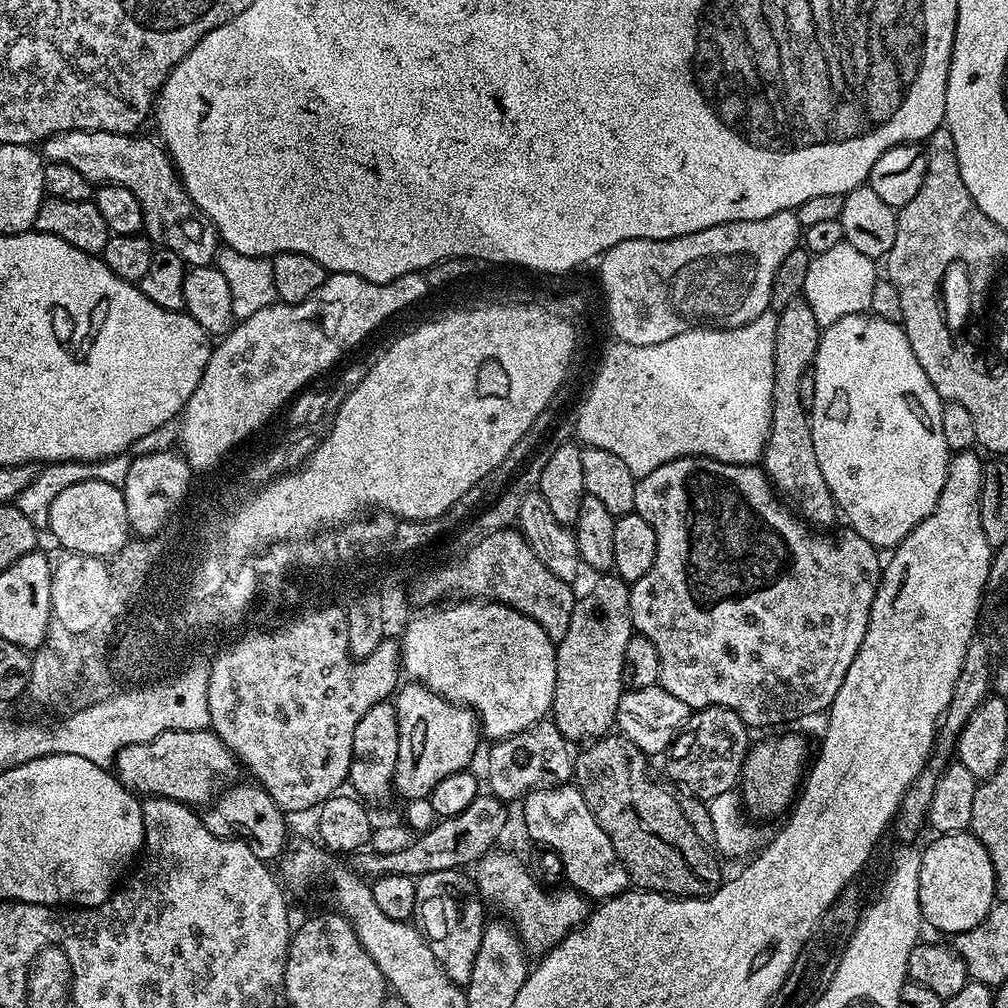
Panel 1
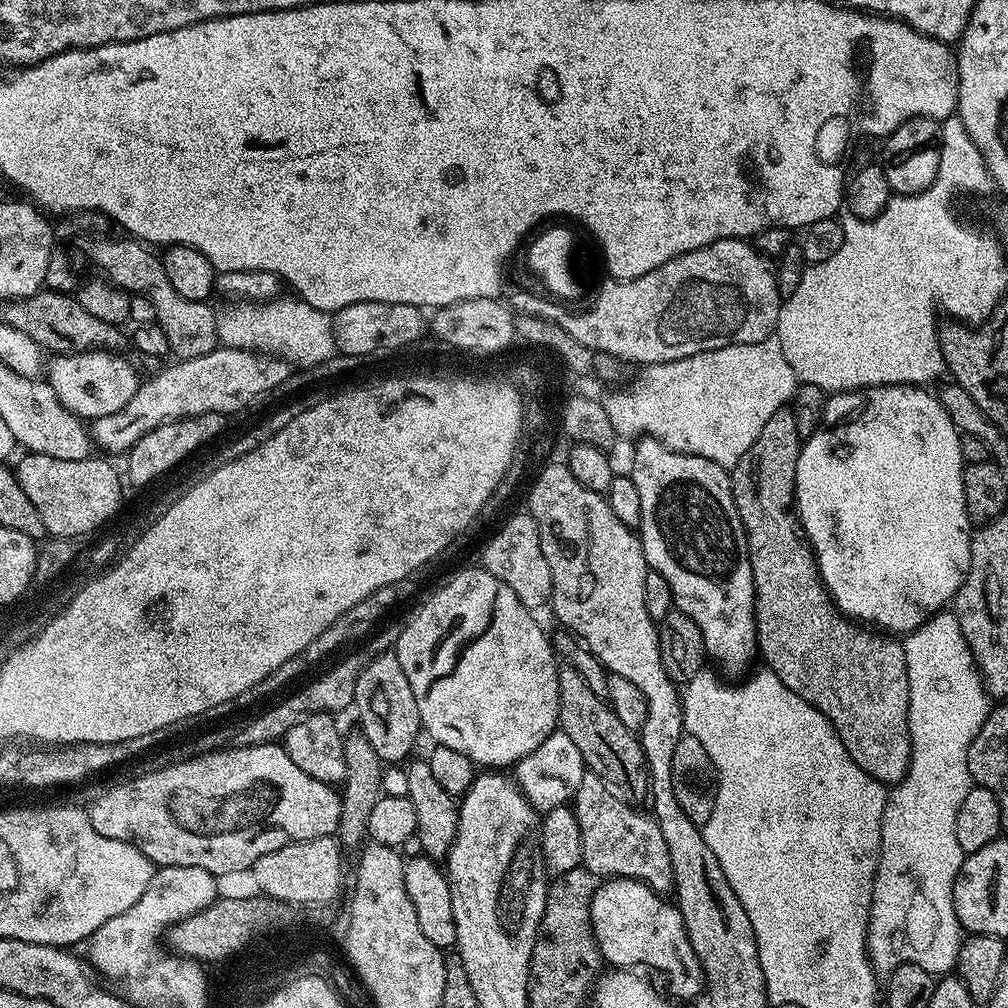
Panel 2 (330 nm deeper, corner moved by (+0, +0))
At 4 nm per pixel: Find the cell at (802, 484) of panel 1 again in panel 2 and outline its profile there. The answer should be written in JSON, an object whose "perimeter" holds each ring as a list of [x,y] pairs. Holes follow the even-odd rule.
{"perimeter":[[[785,406],[777,410],[773,417],[762,427],[762,432],[754,440],[754,444],[746,450],[741,460],[730,468],[732,478],[732,493],[734,494],[734,506],[738,510],[738,518],[742,518],[744,527],[744,539],[748,545],[748,557],[750,558],[750,570],[754,578],[754,590],[756,591],[756,643],[759,645],[758,652],[766,663],[767,671],[775,676],[788,687],[791,692],[801,696],[810,706],[819,710],[825,718],[834,726],[834,730],[842,738],[846,750],[852,758],[874,779],[885,786],[895,786],[903,780],[908,773],[908,764],[912,761],[912,739],[908,729],[908,707],[910,706],[910,686],[908,685],[908,671],[906,670],[906,654],[903,643],[894,641],[884,634],[877,634],[859,623],[853,622],[845,616],[835,604],[832,597],[824,589],[824,583],[820,580],[820,572],[816,569],[816,558],[801,529],[798,513],[796,511],[796,467],[798,466],[798,454],[802,438],[798,434],[798,426],[794,426],[794,414],[791,407]],[[796,660],[797,668],[793,672],[786,669]]]}

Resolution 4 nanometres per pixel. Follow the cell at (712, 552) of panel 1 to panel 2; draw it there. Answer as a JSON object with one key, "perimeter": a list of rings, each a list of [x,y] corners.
{"perimeter":[[[654,436],[637,439],[635,444],[630,475],[634,486],[638,486],[638,498],[642,498],[642,522],[638,535],[649,569],[666,578],[672,591],[673,605],[698,622],[705,653],[711,659],[713,656],[728,672],[747,673],[752,655],[755,657],[758,652],[756,591],[742,518],[738,518],[738,510],[734,506],[729,469],[706,458],[676,452]]]}

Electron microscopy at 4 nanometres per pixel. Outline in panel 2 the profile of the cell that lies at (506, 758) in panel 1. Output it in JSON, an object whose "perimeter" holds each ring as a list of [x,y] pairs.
{"perimeter":[[[585,771],[574,797],[574,811],[582,834],[582,866],[597,878],[621,876],[641,880],[655,892],[671,893],[674,883],[670,850],[666,850],[660,824],[647,811],[639,812],[631,806],[636,807],[617,795],[601,776]]]}

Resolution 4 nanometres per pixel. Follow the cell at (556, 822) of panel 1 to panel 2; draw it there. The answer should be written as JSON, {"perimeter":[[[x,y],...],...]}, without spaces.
{"perimeter":[[[621,876],[605,879],[592,894],[590,922],[605,965],[616,970],[632,970],[640,966],[636,964],[645,964],[668,972],[671,995],[680,1002],[692,1000],[705,991],[704,970],[694,946],[690,946],[680,909],[641,880]]]}

